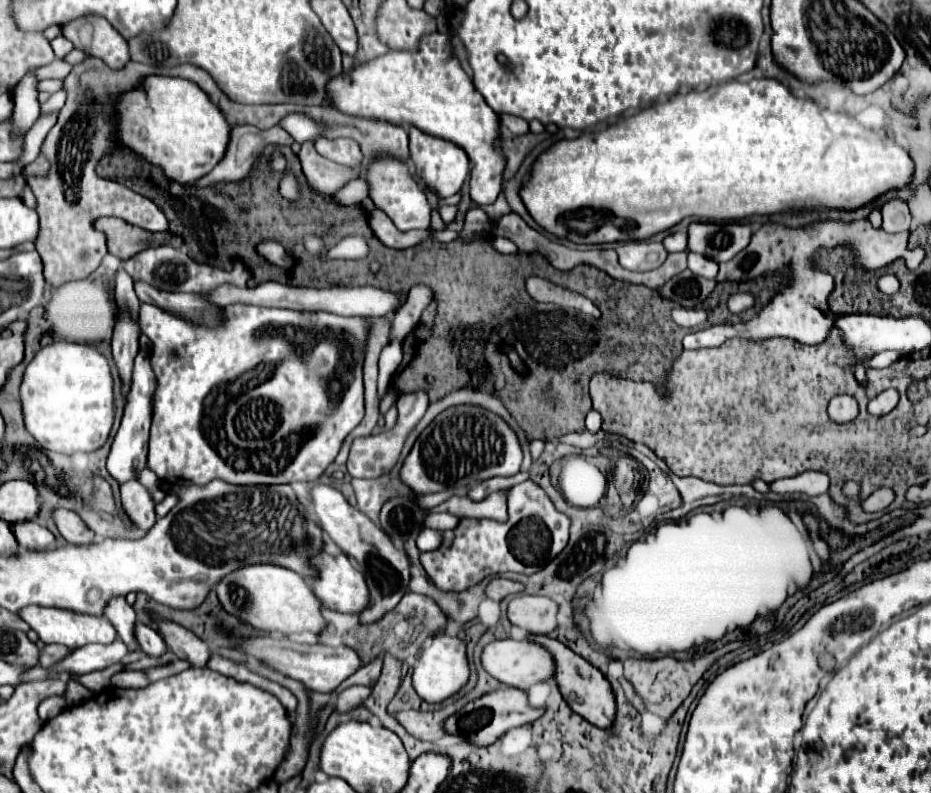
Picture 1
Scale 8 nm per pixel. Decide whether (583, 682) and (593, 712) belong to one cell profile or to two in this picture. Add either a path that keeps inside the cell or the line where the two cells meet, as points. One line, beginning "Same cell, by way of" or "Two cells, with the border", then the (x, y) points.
Same cell, by way of (592, 697)

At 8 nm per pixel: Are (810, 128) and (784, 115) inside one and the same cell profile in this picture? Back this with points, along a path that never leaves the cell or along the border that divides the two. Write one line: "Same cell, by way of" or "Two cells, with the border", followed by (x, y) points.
Same cell, by way of (798, 117)

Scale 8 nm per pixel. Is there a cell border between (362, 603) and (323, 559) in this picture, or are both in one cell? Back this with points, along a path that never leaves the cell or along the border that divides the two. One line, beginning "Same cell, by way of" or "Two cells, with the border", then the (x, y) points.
Same cell, by way of (331, 564)

